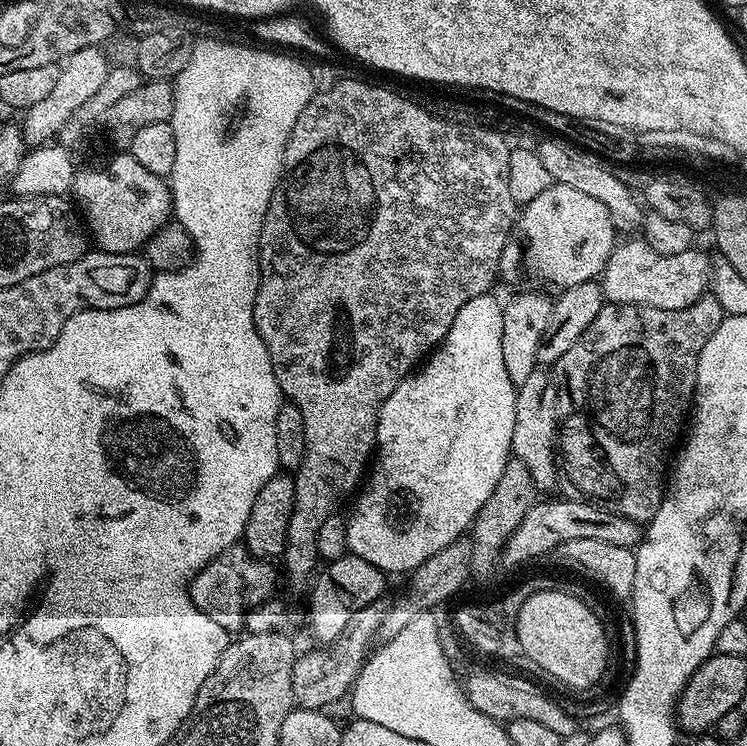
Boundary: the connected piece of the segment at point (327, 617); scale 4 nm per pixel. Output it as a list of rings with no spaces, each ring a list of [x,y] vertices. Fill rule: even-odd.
[[[351,554],[339,556],[337,560],[327,561],[324,573],[321,571],[315,577],[312,588],[312,605],[308,608],[308,624],[312,627],[312,632],[317,636],[321,645],[330,643],[346,626],[346,622],[351,618],[353,612],[359,608],[366,607],[367,604],[377,603],[384,592],[385,573],[378,571],[366,558],[358,558]]]

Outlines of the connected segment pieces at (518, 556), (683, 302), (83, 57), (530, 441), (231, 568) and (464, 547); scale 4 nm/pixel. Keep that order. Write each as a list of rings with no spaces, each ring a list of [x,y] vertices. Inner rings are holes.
[[[588,498],[580,500],[544,500],[532,505],[524,515],[518,530],[504,545],[503,563],[524,564],[527,560],[536,560],[556,547],[573,544],[578,538],[594,538],[594,542],[610,542],[614,546],[635,549],[642,539],[639,523],[607,506],[601,506]]]
[[[628,238],[617,243],[602,273],[604,298],[609,305],[633,304],[658,310],[682,310],[710,288],[710,260],[695,247],[682,254],[658,254],[643,238]]]
[[[100,46],[83,48],[64,57],[60,64],[58,83],[35,106],[23,109],[24,121],[19,121],[18,127],[24,136],[25,145],[53,143],[59,137],[62,126],[66,126],[66,122],[70,122],[70,118],[74,118],[74,114],[78,114],[78,110],[82,110],[82,106],[86,106],[86,102],[94,98],[94,94],[98,94],[98,86],[106,82],[106,74],[110,67],[110,61],[104,57],[104,51]]]
[[[537,370],[518,385],[514,402],[514,438],[511,455],[526,465],[537,489],[552,488],[558,476],[558,452],[554,445],[558,440],[558,384],[544,370]]]
[[[239,543],[231,544],[222,554],[218,554],[188,585],[188,593],[198,610],[202,610],[218,626],[230,634],[236,634],[244,628],[248,613],[259,604],[273,599],[276,588],[276,572],[269,561],[257,558]]]
[[[468,538],[450,542],[450,546],[438,550],[438,554],[426,558],[426,562],[422,562],[422,566],[418,566],[410,574],[409,580],[412,581],[408,584],[408,593],[392,609],[389,607],[385,611],[382,618],[382,626],[378,633],[379,639],[386,641],[398,634],[402,634],[402,630],[406,630],[410,618],[414,618],[420,612],[436,610],[439,604],[446,603],[467,582],[471,572],[472,542]]]

